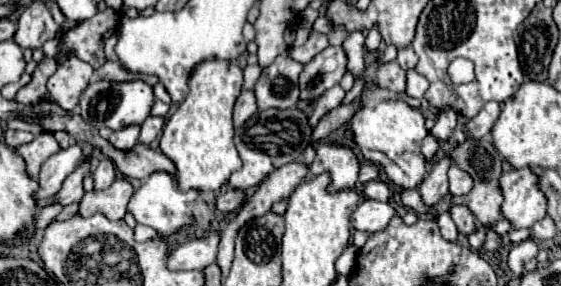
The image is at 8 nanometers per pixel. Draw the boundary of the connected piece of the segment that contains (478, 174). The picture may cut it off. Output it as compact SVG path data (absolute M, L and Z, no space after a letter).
M466 139L464 143L458 143L450 153L448 153L450 161L454 161L454 165L458 165L462 171L466 171L468 175L472 175L474 179L474 187L468 195L462 197L452 197L452 203L456 205L466 205L470 207L470 211L474 213L474 217L484 223L484 225L494 225L500 219L500 205L502 205L502 191L498 185L498 177L502 175L502 157L498 155L498 151L494 149L492 141L488 139Z

